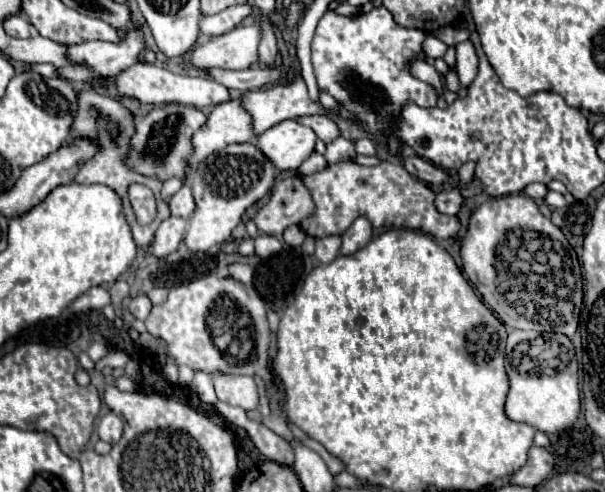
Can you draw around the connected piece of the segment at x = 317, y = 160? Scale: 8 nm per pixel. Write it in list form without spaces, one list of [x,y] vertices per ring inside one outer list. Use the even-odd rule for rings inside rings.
[[[313,152],[313,154],[299,166],[297,174],[299,174],[299,176],[303,176],[303,174],[313,174],[313,172],[323,170],[323,166],[327,166],[327,160],[325,160],[321,154]]]

